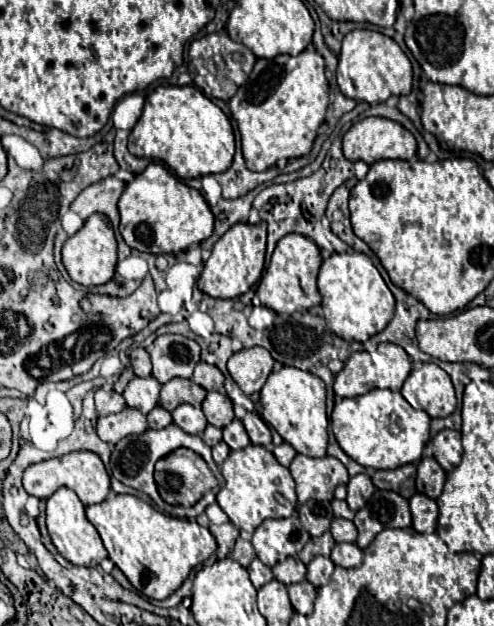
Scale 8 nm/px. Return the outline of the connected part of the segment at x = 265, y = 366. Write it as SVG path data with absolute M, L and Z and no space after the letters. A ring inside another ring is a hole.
M251 347L233 353L227 361L227 369L241 391L245 395L251 395L255 391L261 391L267 375L273 371L273 363L275 361L267 349Z

